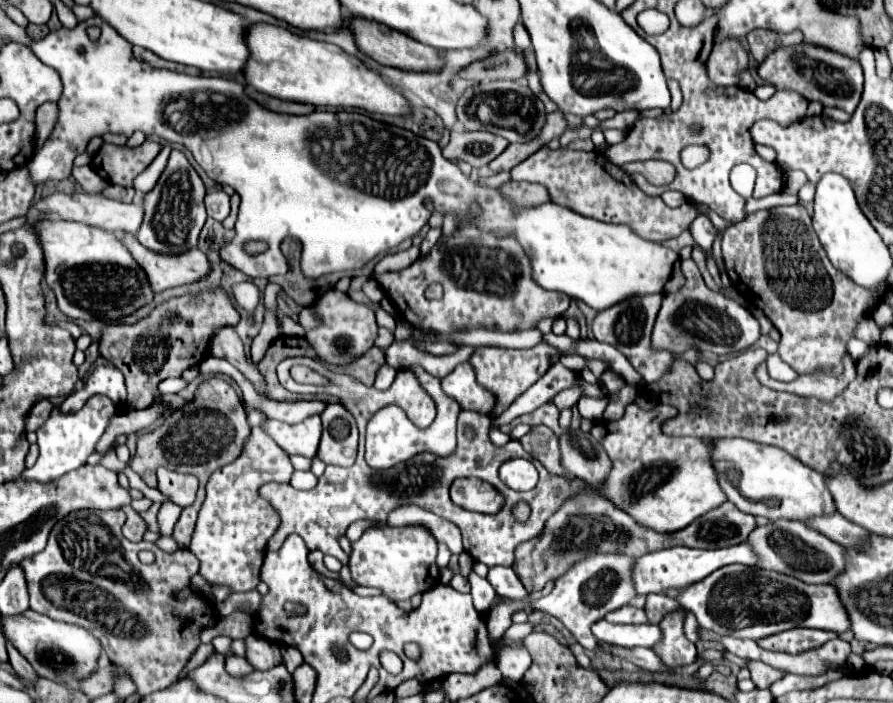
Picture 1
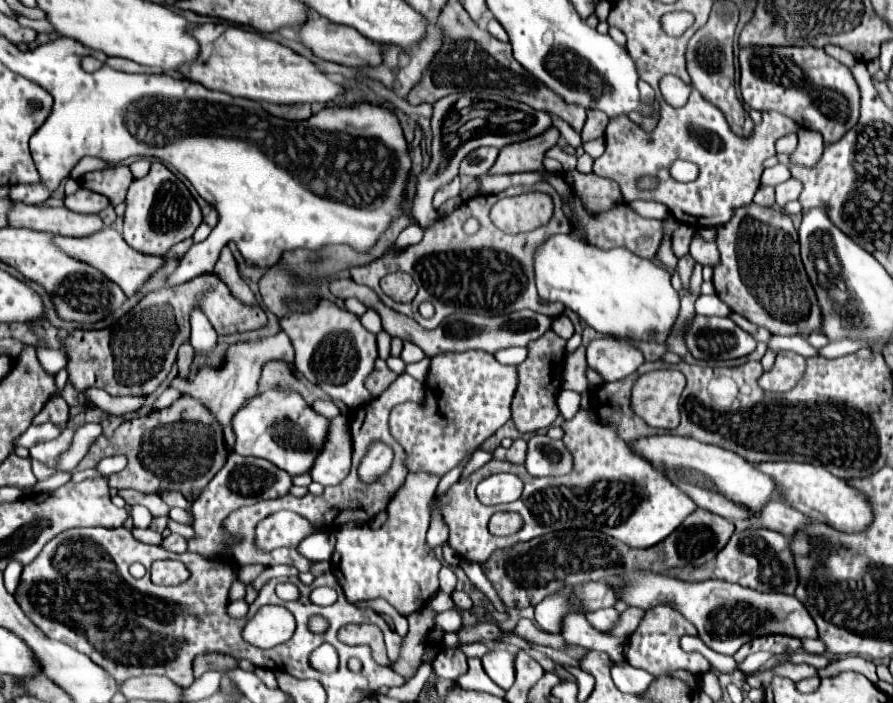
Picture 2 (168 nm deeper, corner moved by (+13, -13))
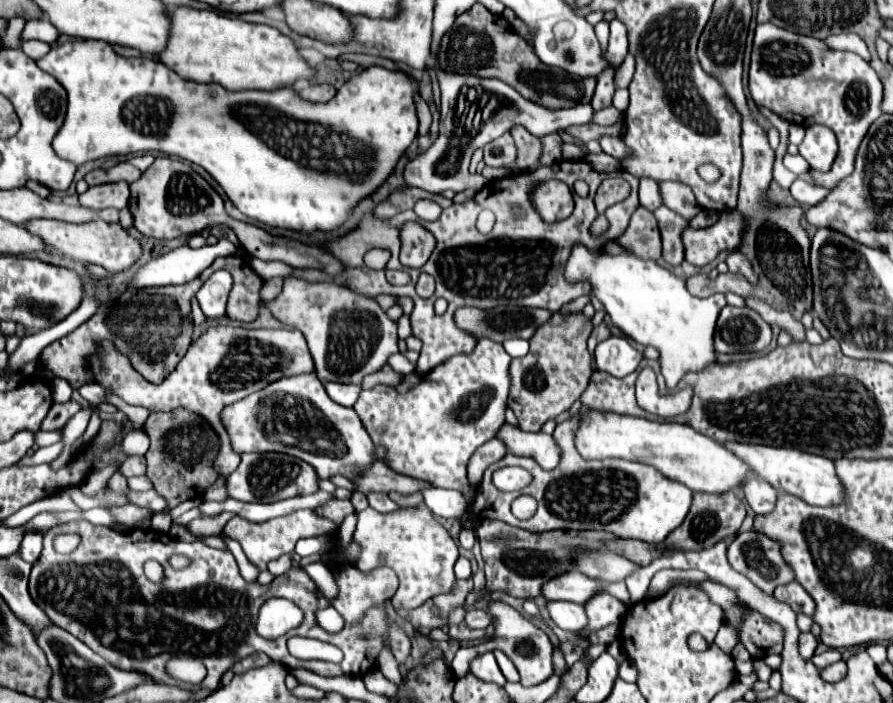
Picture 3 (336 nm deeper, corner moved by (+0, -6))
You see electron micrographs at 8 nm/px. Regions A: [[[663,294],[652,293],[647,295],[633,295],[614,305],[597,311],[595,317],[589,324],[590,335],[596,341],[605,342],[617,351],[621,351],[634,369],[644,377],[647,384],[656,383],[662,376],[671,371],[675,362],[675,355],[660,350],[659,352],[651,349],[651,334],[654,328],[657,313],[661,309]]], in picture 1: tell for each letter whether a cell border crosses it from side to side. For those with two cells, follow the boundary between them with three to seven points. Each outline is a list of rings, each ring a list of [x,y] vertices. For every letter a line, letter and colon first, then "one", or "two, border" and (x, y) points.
A: one

